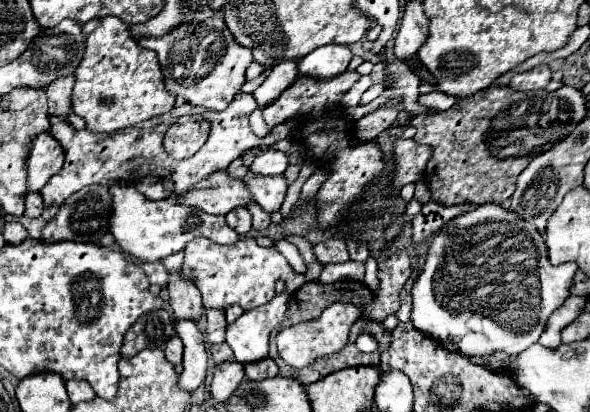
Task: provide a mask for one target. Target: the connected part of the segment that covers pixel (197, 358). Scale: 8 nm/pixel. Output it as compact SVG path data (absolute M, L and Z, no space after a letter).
M177 321L175 331L181 337L185 351L183 351L183 373L179 375L179 385L187 393L195 391L199 385L205 383L209 355L203 341L201 331L193 321Z

